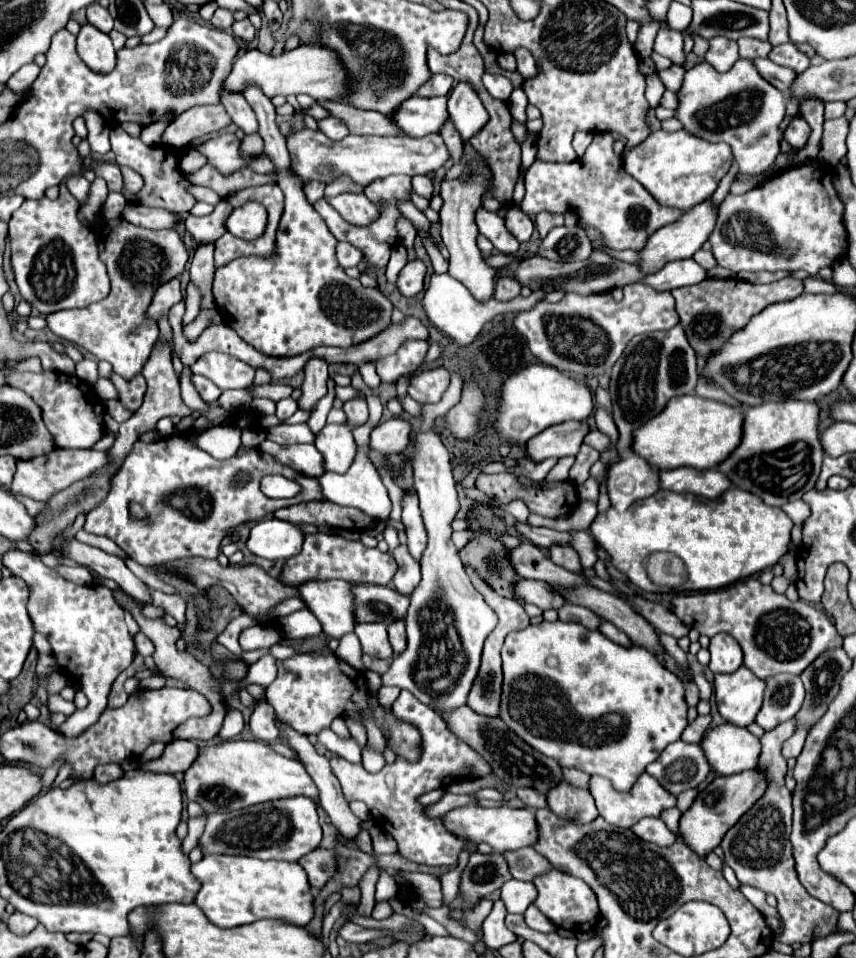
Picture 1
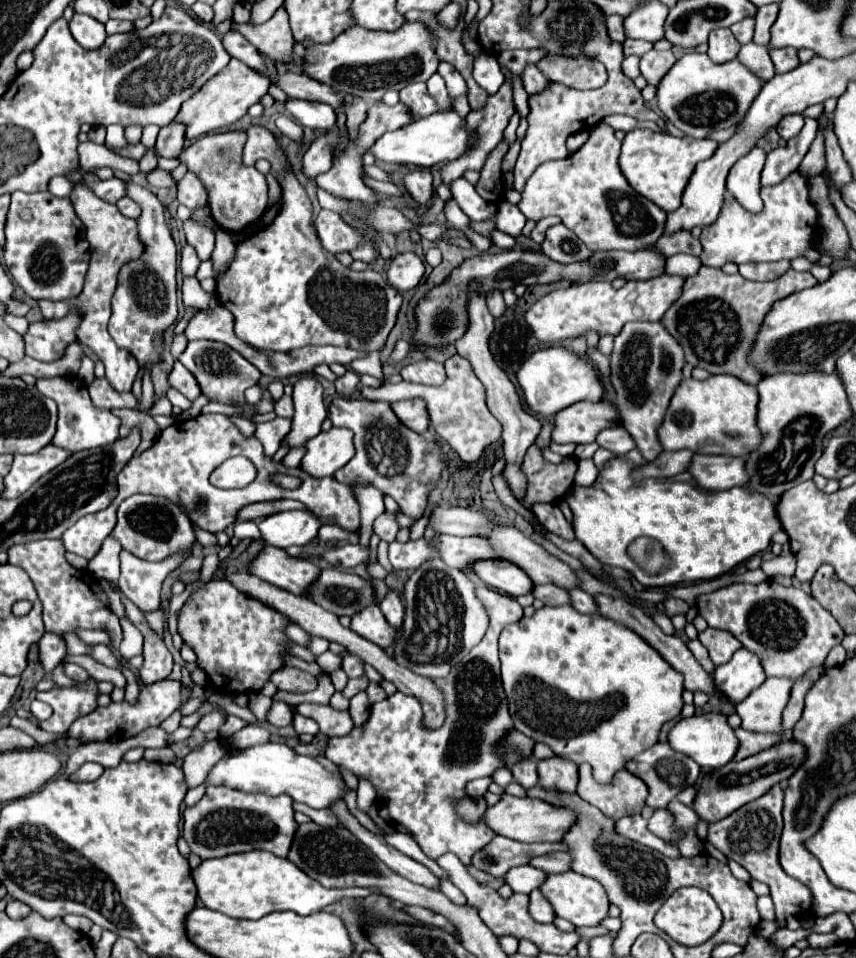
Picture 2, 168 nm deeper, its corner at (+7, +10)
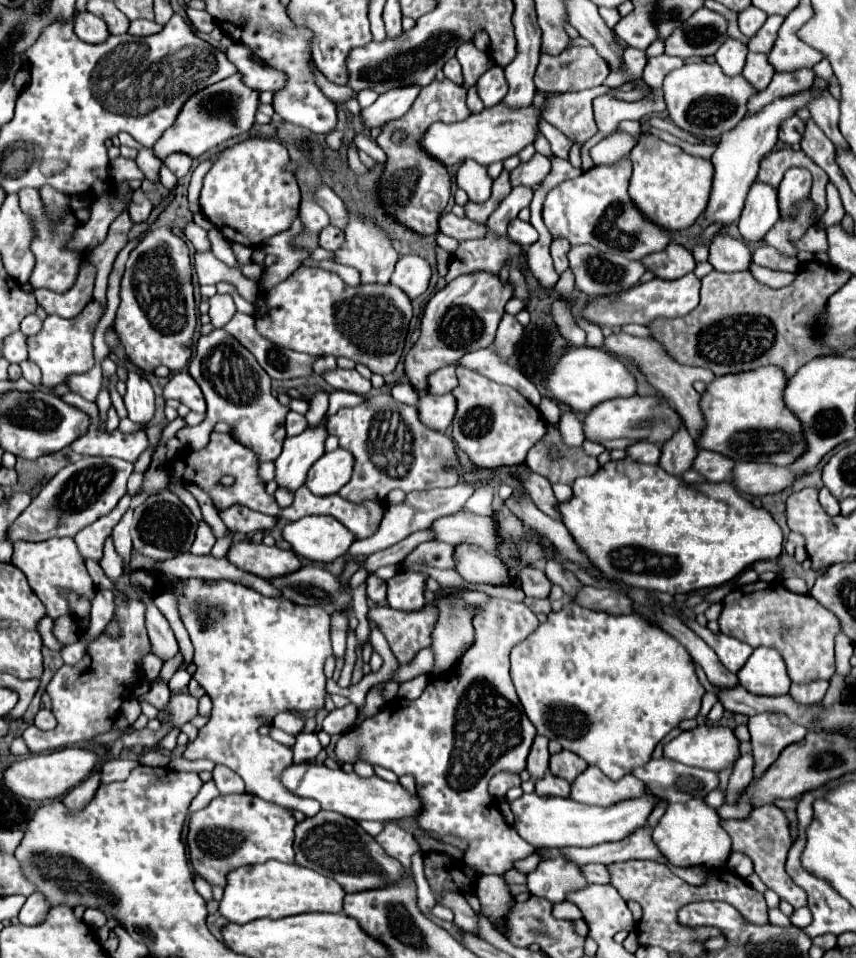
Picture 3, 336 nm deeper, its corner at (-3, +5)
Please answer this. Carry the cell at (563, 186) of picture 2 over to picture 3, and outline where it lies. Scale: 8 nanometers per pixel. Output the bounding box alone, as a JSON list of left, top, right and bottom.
[542,158,672,260]

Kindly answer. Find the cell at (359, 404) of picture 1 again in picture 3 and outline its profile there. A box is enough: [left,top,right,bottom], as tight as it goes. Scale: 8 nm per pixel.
[322,368,372,396]

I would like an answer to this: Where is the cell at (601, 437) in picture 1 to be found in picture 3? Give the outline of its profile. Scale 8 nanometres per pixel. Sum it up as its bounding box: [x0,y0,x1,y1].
[628,442,660,464]

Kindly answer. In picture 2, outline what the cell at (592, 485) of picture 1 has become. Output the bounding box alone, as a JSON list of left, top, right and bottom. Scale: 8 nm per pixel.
[610,321,684,459]

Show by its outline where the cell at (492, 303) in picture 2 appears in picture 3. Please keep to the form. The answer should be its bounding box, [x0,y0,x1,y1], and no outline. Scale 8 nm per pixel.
[492,314,524,360]

